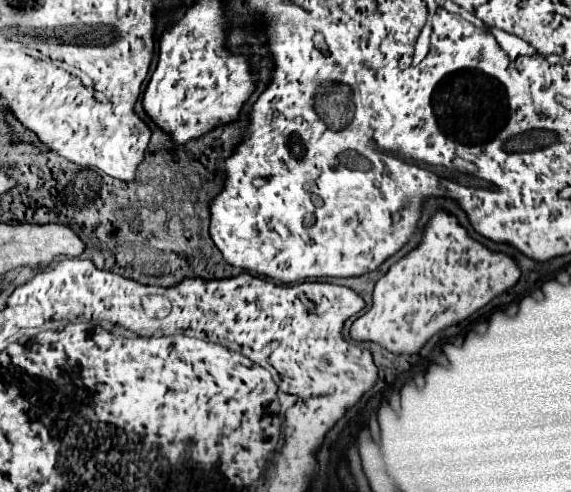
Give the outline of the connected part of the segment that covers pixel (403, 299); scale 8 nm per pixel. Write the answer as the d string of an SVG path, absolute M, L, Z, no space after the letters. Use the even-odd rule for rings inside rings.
M438 208L424 226L418 246L374 284L372 306L350 326L352 338L374 340L394 354L418 354L434 334L484 308L492 298L510 290L520 276L522 270L510 254L488 250L468 234L454 214Z

